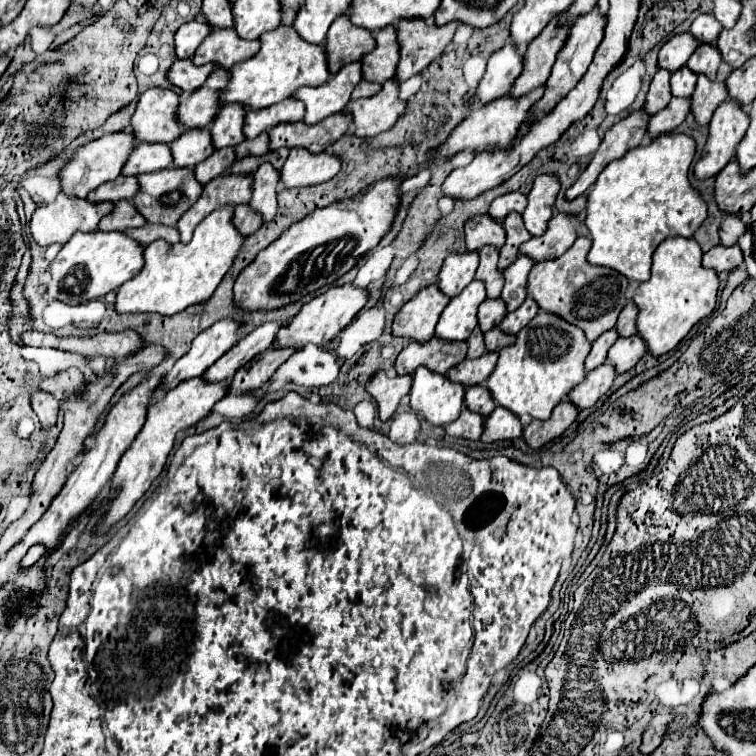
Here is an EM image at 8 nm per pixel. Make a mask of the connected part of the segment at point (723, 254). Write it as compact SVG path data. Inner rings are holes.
M716 245L702 257L702 265L706 269L714 269L716 273L734 271L740 263L742 263L742 251L738 249L738 245L732 245L732 247Z

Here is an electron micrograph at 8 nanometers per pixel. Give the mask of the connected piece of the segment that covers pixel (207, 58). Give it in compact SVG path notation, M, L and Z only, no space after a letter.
M216 29L212 31L202 45L196 49L192 63L194 65L206 65L214 63L216 67L222 67L230 71L236 63L242 63L250 57L254 57L260 49L260 41L242 41L234 29Z

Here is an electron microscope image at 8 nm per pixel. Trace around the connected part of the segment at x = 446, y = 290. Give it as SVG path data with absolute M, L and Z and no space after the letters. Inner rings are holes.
M478 253L448 255L438 275L438 289L450 299L460 295L460 291L474 279L474 265L478 265Z

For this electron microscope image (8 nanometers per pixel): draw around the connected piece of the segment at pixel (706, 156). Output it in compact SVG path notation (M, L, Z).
M726 99L714 111L708 141L702 149L700 161L694 167L694 177L696 179L716 177L734 159L736 147L742 141L746 129L748 129L746 113L738 109L734 101Z

